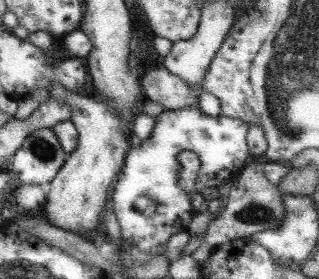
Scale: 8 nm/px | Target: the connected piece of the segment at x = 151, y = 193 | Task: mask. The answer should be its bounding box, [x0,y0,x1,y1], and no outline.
[108,104,251,253]

